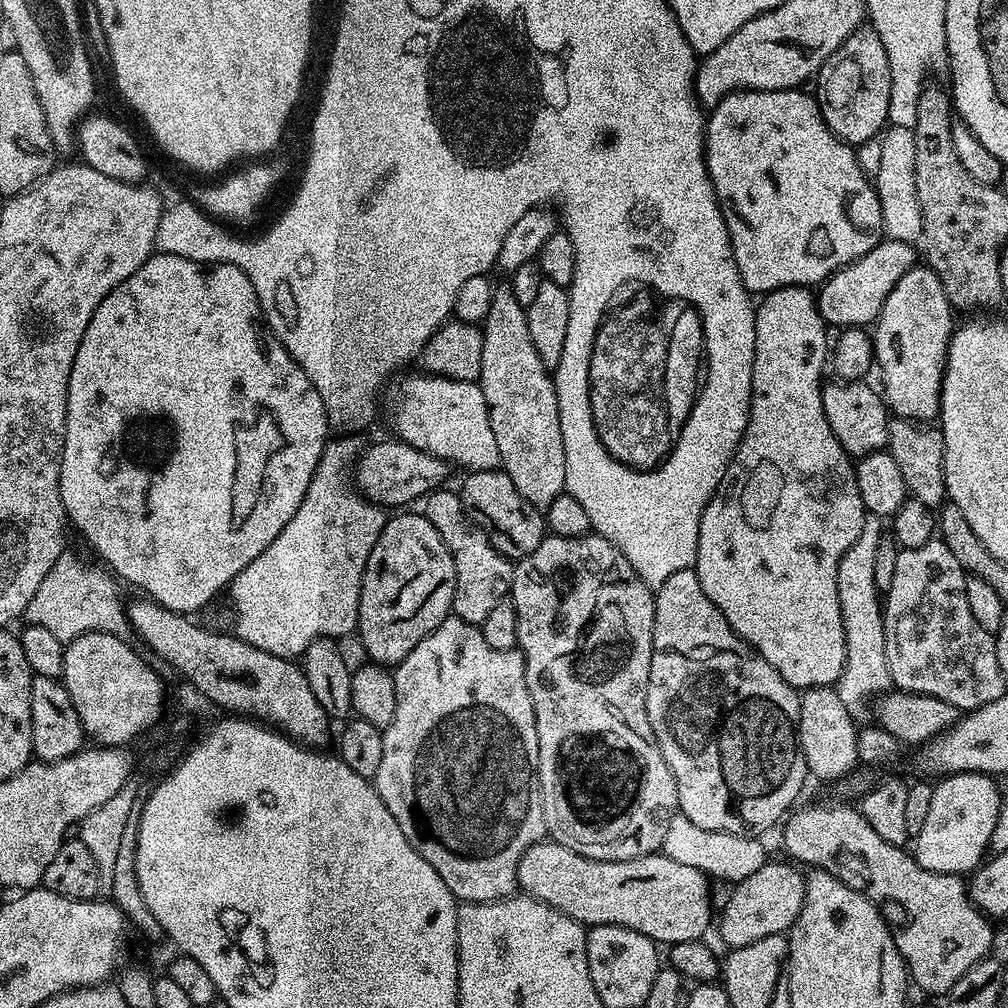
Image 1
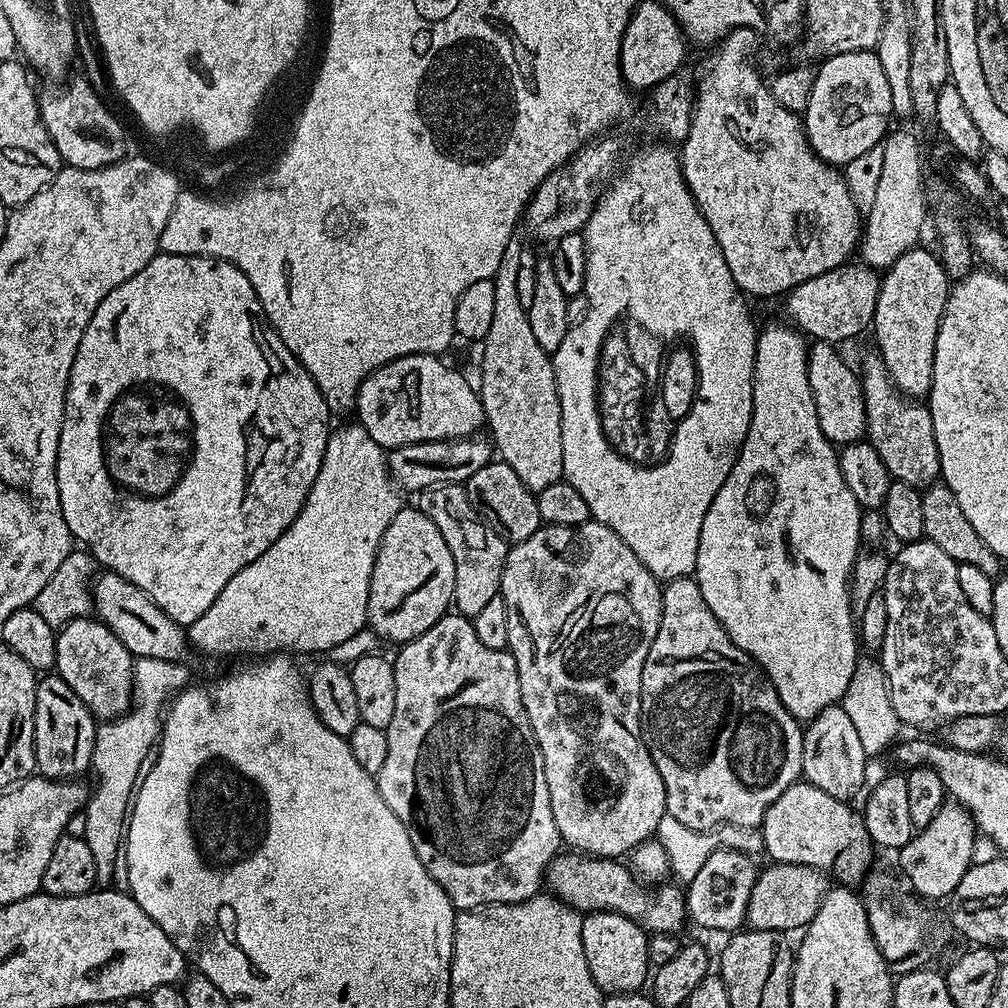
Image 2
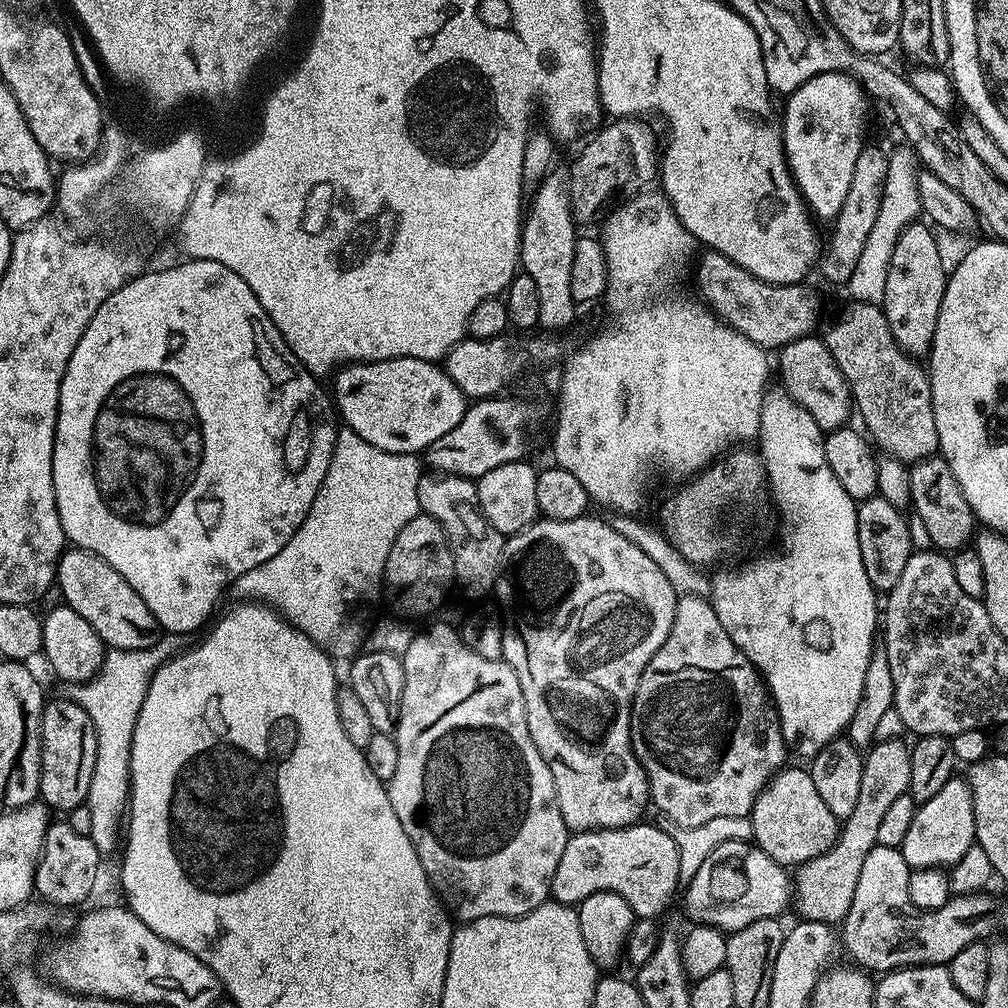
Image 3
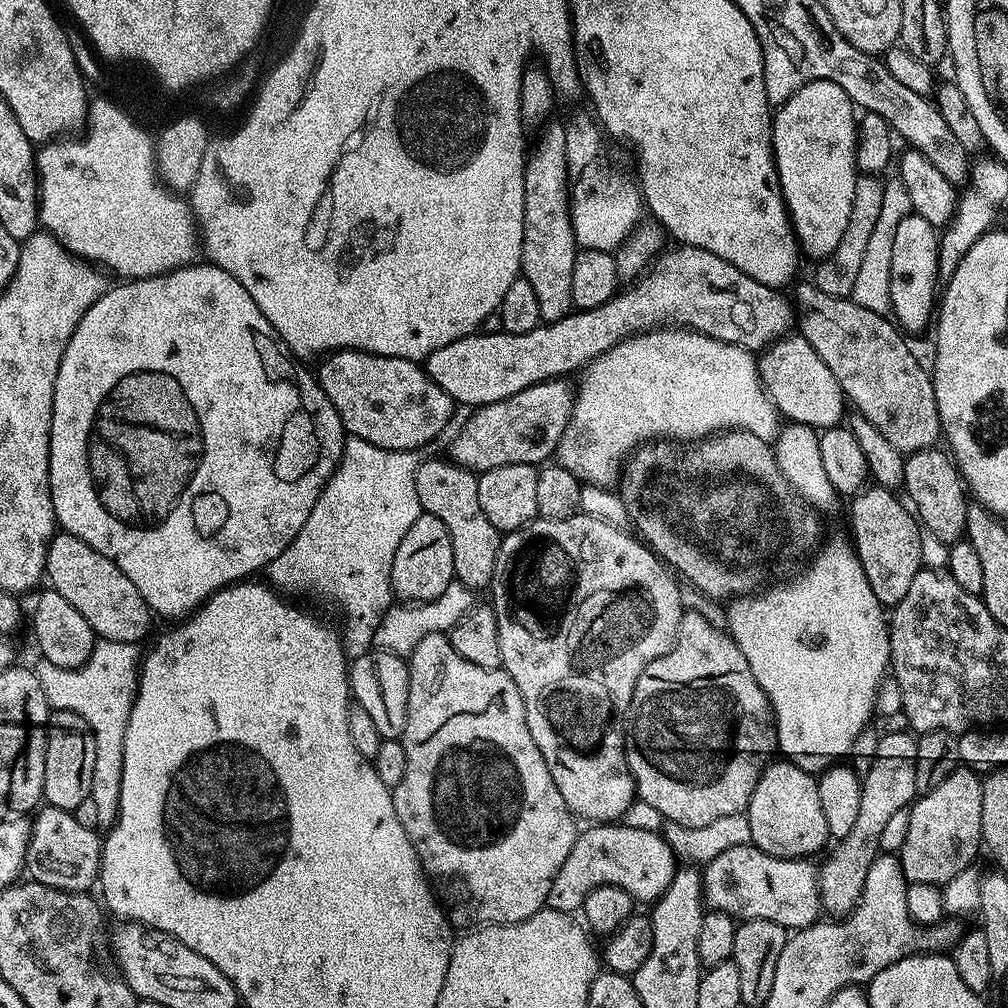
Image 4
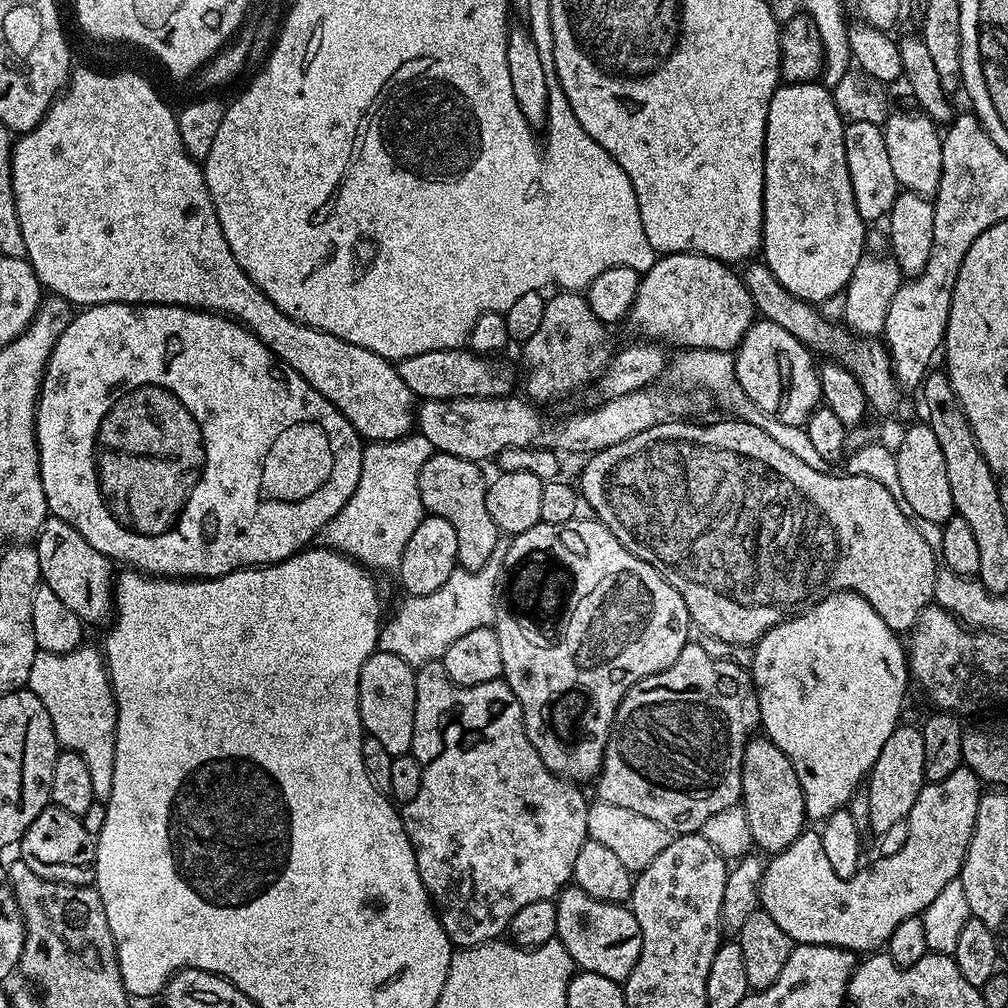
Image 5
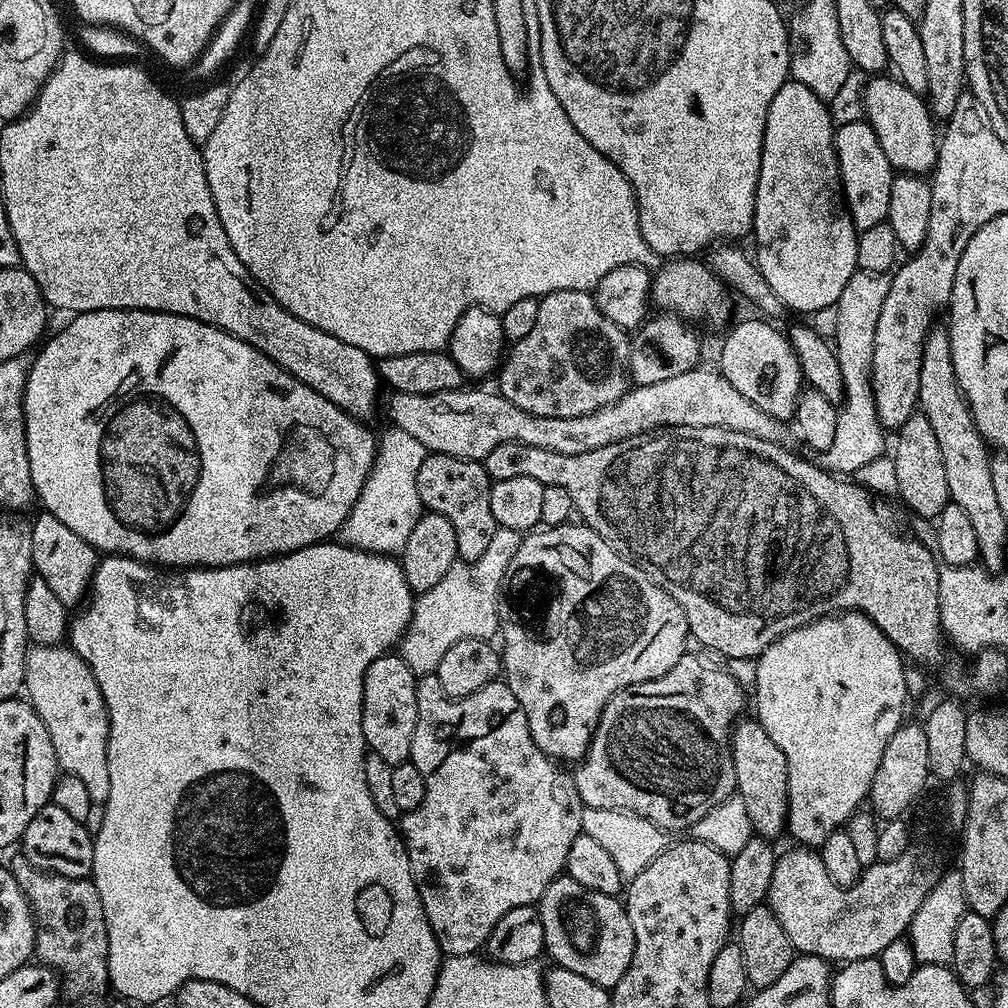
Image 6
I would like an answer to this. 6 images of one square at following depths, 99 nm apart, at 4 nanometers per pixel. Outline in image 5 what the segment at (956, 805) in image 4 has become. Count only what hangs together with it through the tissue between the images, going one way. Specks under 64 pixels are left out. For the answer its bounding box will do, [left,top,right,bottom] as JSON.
[834,766,982,941]

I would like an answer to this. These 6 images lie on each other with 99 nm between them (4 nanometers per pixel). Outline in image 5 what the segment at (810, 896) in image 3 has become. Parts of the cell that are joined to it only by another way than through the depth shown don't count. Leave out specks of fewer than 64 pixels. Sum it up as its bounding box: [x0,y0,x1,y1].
[866,726,926,834]

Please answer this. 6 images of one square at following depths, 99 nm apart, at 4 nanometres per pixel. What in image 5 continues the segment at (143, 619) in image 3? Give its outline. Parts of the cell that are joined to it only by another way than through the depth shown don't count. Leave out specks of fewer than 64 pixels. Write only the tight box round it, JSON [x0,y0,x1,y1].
[34,518,114,626]

